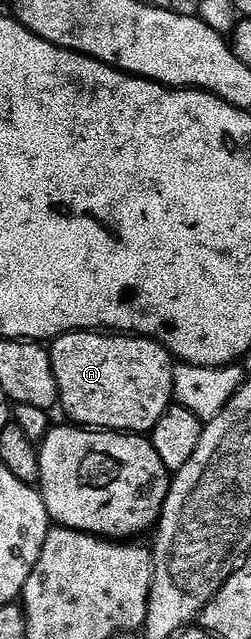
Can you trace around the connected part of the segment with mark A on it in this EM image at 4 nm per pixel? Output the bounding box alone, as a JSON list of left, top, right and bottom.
[50,330,174,435]

